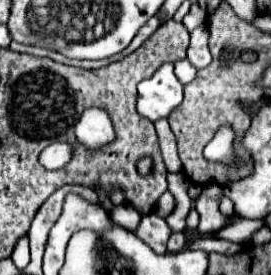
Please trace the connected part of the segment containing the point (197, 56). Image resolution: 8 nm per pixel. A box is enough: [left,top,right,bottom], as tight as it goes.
[188,24,212,70]

